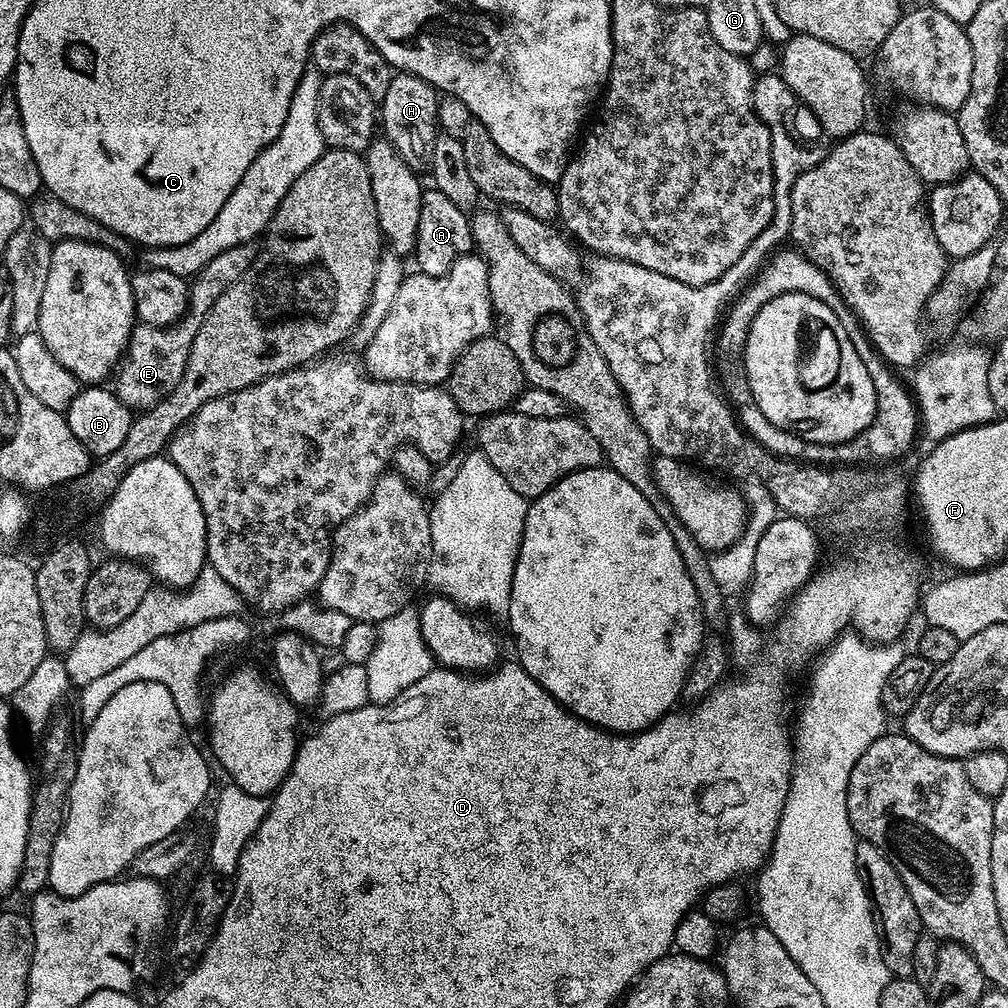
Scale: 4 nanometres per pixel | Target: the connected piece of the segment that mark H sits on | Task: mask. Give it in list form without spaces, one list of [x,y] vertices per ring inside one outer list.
[[[408,72],[393,75],[390,90],[386,90],[379,105],[378,116],[382,121],[382,132],[384,128],[383,135],[392,141],[392,145],[400,151],[400,155],[413,166],[419,165],[419,160],[423,156],[425,159],[432,151],[432,145],[438,135],[437,105],[437,89]]]

